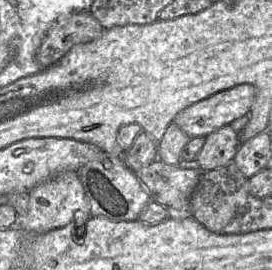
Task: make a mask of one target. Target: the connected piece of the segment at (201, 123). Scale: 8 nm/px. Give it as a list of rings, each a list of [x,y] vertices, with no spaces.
[[[240,84],[185,108],[173,122],[190,138],[205,138],[234,120],[249,116],[255,95],[253,85]]]

